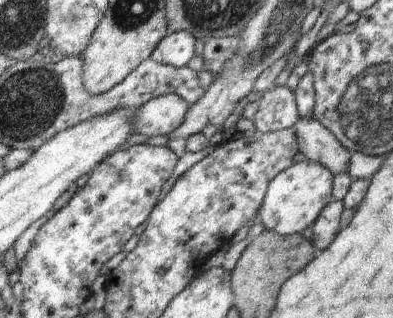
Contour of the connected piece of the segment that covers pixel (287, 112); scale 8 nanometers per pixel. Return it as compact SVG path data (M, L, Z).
M274 86L257 101L254 126L262 134L293 128L301 116L294 91L286 86Z

